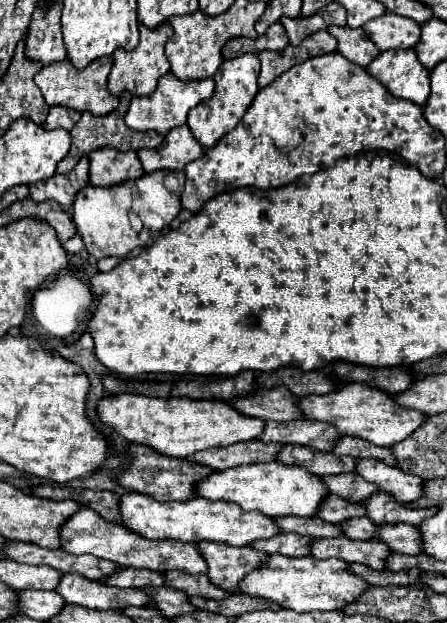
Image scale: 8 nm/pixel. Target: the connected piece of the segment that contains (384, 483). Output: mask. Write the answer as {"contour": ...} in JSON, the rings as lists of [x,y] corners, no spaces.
{"contour":[[[358,460],[356,474],[378,486],[378,490],[396,496],[400,502],[412,502],[422,496],[424,482],[418,476],[400,472],[398,466],[388,466],[380,460]]]}

